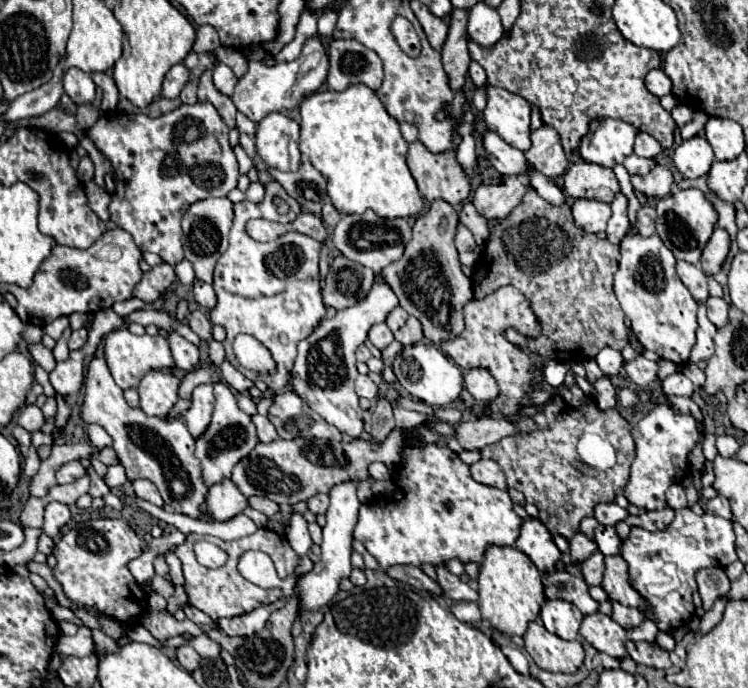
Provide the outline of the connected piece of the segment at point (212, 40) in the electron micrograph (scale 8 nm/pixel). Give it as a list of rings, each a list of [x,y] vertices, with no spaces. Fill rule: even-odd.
[[[201,25],[197,29],[197,41],[193,45],[193,51],[195,53],[207,53],[207,51],[213,51],[215,47],[219,47],[219,35],[217,31],[211,27],[211,25]]]

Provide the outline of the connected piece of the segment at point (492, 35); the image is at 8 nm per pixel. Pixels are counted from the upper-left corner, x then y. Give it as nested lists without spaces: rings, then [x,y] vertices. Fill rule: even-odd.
[[[483,1],[469,9],[469,37],[481,47],[493,47],[503,37],[499,13]]]

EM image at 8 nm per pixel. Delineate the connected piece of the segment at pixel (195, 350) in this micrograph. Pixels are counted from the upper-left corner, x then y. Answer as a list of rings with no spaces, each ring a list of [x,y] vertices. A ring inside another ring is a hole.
[[[169,333],[169,347],[171,347],[171,353],[173,353],[177,367],[183,369],[185,373],[193,371],[199,365],[201,353],[199,353],[199,347],[195,347],[193,343],[185,341],[183,337],[179,337],[175,333]]]

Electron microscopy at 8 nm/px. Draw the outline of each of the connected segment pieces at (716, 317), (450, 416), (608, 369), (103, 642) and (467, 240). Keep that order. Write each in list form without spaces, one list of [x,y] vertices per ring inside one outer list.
[[[709,297],[707,299],[707,315],[709,315],[709,321],[715,325],[715,327],[725,327],[727,325],[727,309],[729,305],[725,303],[725,299],[717,299],[717,297]]]
[[[443,407],[443,409],[433,409],[433,415],[441,421],[447,421],[449,425],[455,425],[461,421],[461,411],[453,407]]]
[[[603,347],[603,349],[597,353],[595,361],[597,361],[599,369],[601,369],[607,377],[617,375],[619,369],[621,369],[621,365],[623,365],[621,353],[619,353],[617,349],[611,349],[611,347]]]
[[[91,629],[91,635],[93,635],[93,641],[97,643],[97,653],[99,655],[107,655],[107,653],[119,651],[119,645],[115,643],[115,639],[107,637],[101,629]]]
[[[459,225],[459,227],[457,227],[455,245],[457,245],[457,251],[459,251],[459,253],[465,253],[465,251],[473,251],[473,249],[475,249],[475,239],[473,239],[473,235],[469,233],[469,229],[465,229],[465,225]]]

